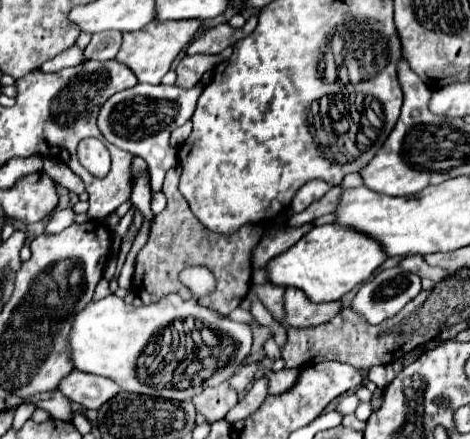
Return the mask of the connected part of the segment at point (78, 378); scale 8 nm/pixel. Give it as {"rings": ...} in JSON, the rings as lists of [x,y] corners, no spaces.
{"rings":[[[77,368],[71,370],[57,388],[65,398],[81,404],[87,410],[99,410],[101,404],[105,404],[107,400],[111,400],[111,396],[115,396],[115,392],[119,392],[119,386],[113,380],[81,372]]]}

